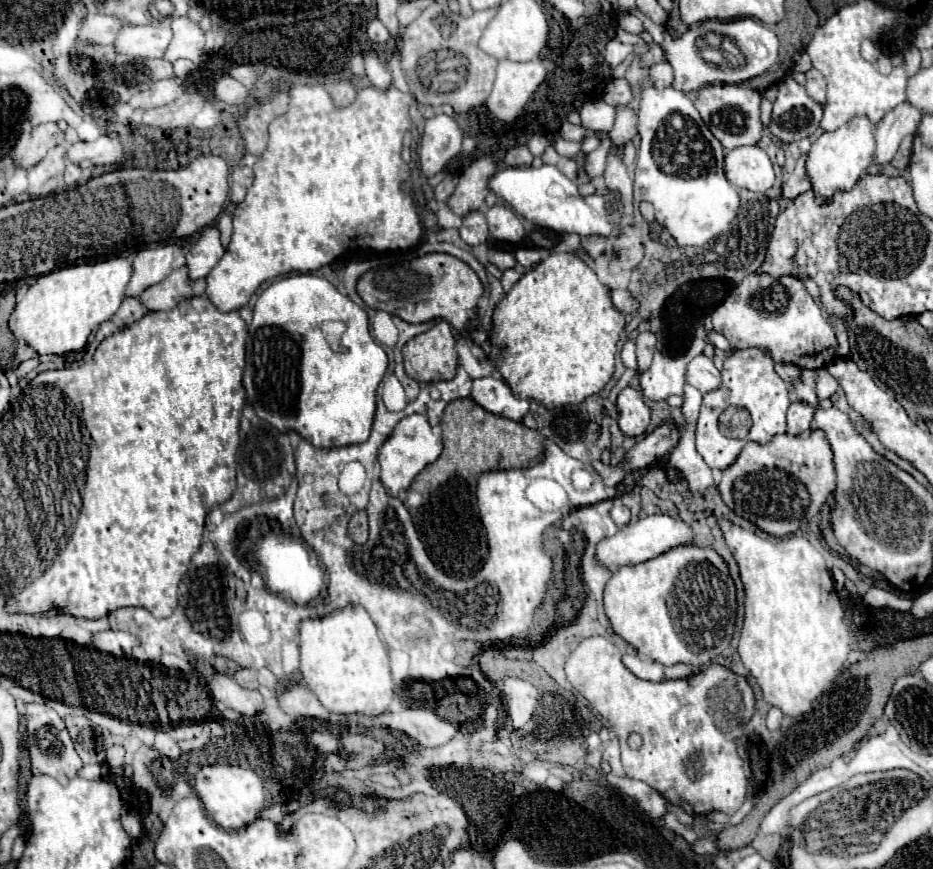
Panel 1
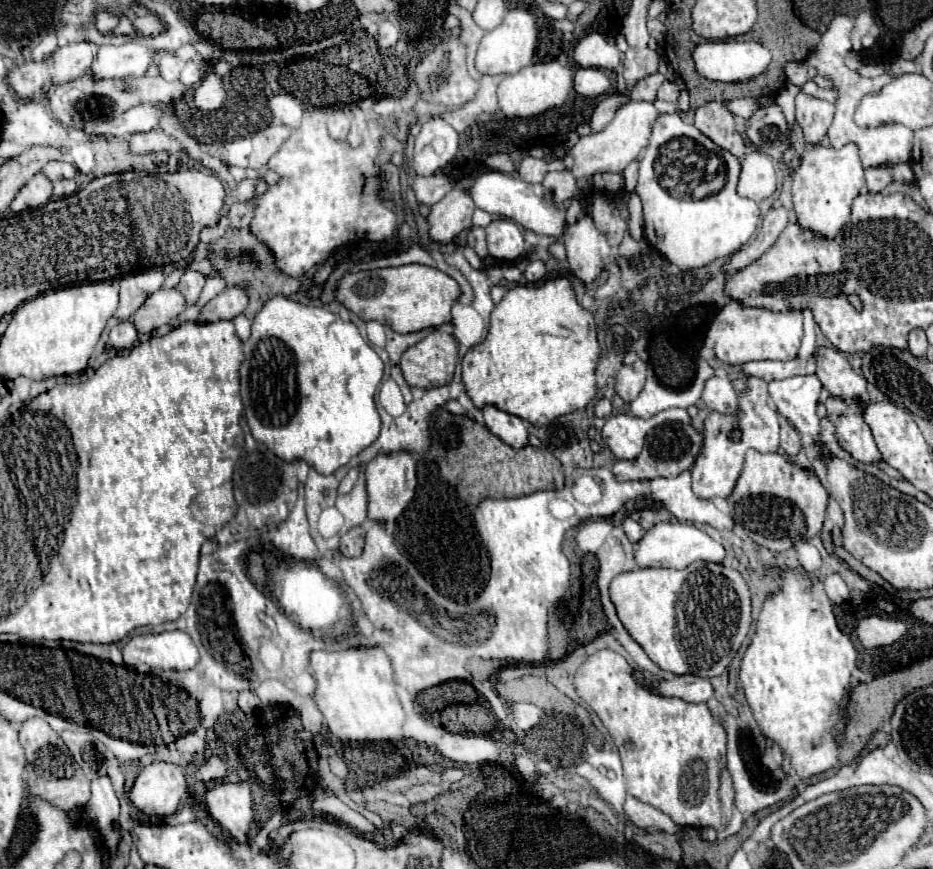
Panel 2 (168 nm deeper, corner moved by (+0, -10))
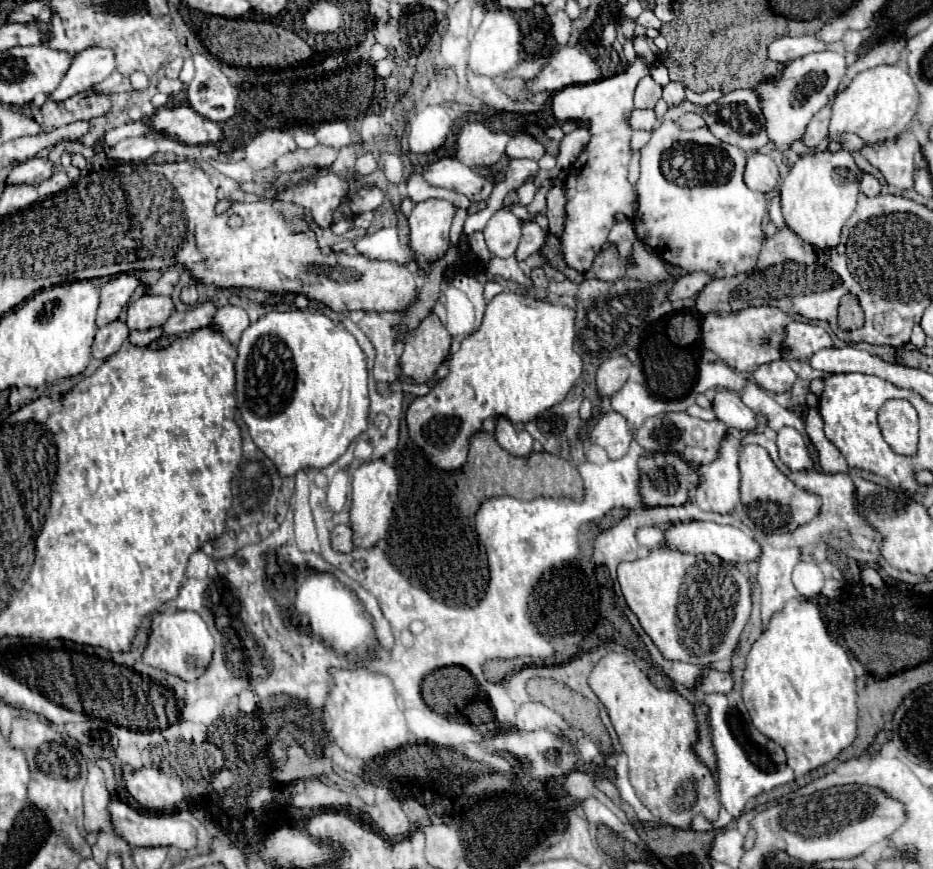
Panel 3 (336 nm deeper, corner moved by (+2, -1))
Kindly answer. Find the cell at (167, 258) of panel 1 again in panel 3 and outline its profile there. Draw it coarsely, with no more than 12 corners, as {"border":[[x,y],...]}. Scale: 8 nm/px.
{"border":[[134,274],[102,286],[96,326],[114,322],[138,286]]}

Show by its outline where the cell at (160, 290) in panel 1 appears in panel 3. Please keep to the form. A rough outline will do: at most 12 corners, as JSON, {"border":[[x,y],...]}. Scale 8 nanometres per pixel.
{"border":[[144,294],[128,306],[128,328],[162,326],[174,310],[170,296]]}

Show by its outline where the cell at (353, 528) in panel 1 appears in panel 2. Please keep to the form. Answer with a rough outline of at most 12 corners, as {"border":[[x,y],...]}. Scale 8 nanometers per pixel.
{"border":[[362,527],[340,539],[342,555],[358,557],[364,549]]}

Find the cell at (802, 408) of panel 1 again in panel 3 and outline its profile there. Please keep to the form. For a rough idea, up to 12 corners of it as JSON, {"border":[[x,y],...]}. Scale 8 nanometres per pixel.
{"border":[[794,428],[778,432],[780,460],[792,470],[814,464],[806,442]]}

